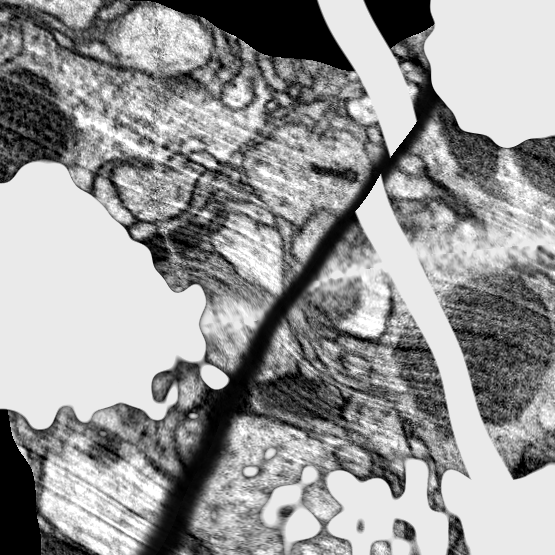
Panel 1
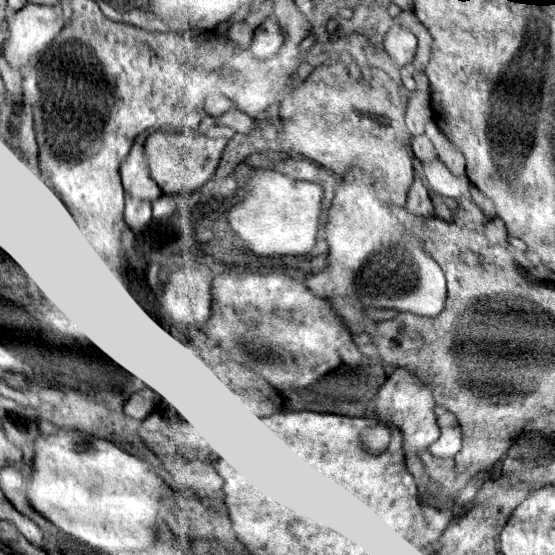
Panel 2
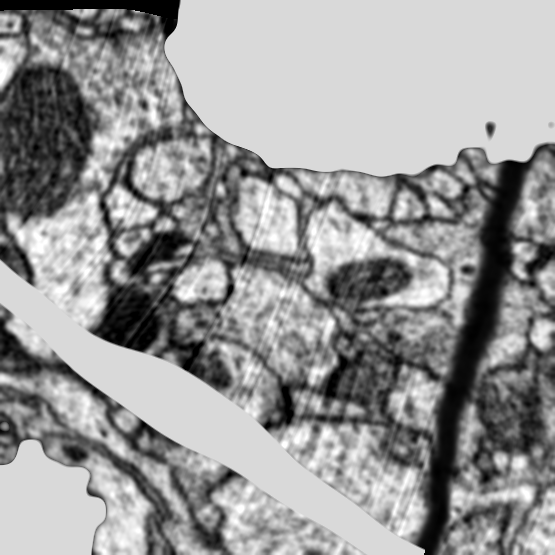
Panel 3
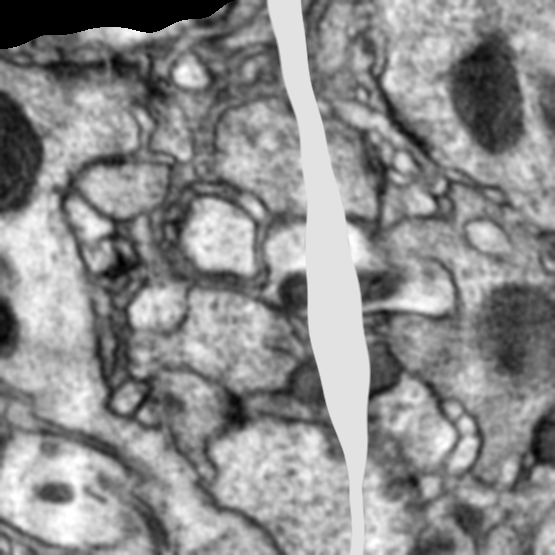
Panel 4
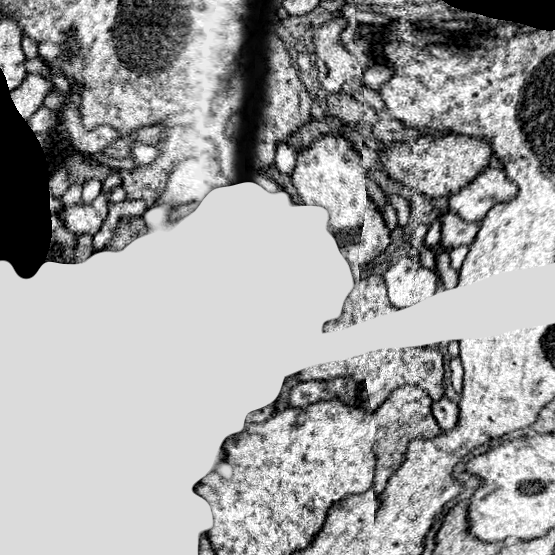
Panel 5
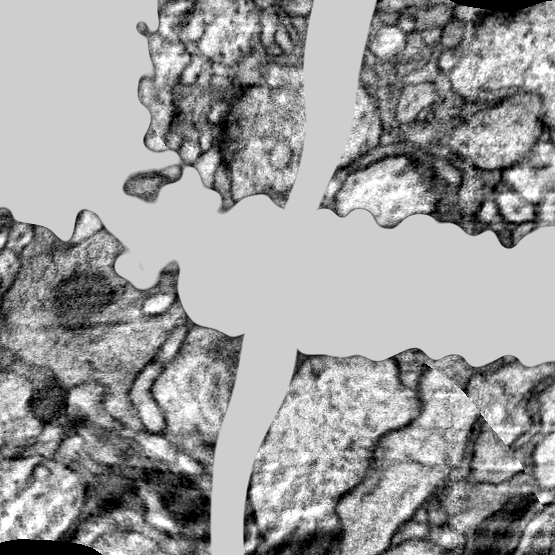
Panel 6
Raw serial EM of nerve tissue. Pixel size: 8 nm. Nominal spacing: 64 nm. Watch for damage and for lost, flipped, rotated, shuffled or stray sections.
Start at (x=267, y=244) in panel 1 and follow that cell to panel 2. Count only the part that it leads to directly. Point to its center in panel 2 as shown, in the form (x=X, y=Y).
(x=279, y=216)

